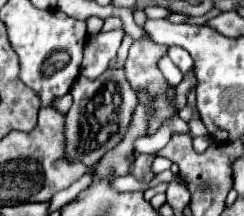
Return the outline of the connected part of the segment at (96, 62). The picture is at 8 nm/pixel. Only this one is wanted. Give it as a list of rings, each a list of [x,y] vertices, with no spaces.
[[[119,28],[91,36],[87,42],[87,54],[81,64],[81,74],[91,80],[101,76],[101,72],[105,72],[109,68],[109,62],[115,58],[124,35],[123,28]]]

